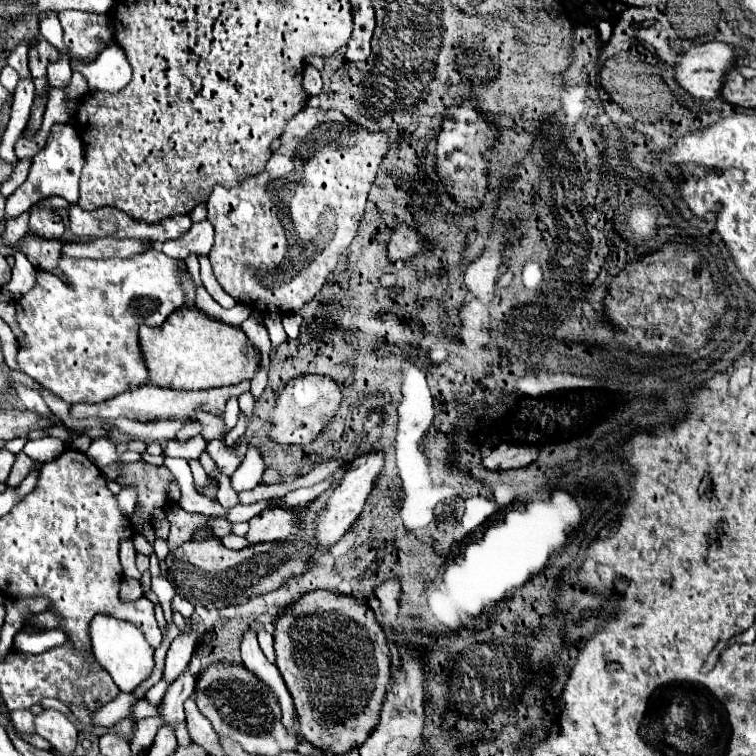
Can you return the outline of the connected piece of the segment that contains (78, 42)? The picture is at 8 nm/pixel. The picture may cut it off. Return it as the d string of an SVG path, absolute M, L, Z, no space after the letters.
M61 11L63 37L69 55L81 61L95 61L99 53L115 43L111 19L107 15L87 15L81 11Z

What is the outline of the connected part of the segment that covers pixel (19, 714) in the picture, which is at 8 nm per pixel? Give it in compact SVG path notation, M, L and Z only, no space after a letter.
M29 709L11 711L11 721L19 733L35 735L35 715Z

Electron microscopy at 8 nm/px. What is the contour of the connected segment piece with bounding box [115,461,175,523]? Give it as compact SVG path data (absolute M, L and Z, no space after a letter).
M135 461L123 465L119 477L115 479L121 487L133 487L137 491L137 505L141 513L141 521L151 523L155 509L165 509L167 503L167 487L175 483L175 477L167 467L147 465L145 461Z

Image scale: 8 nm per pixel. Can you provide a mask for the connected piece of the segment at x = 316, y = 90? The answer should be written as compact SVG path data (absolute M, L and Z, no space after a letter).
M307 66L303 71L303 88L307 95L316 96L318 95L323 87L321 74L315 68Z

